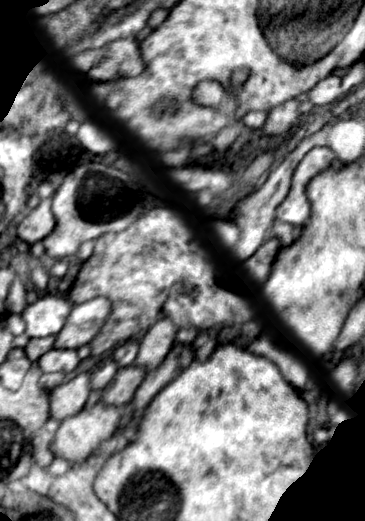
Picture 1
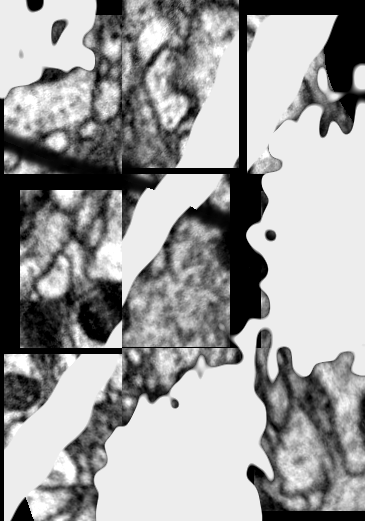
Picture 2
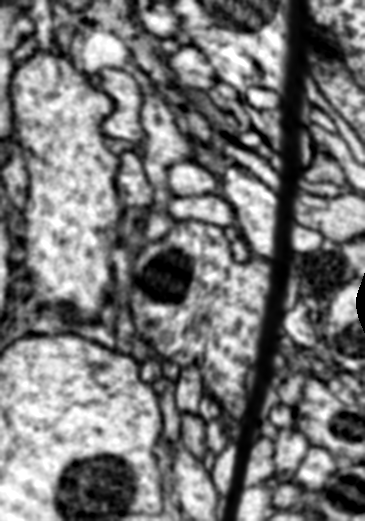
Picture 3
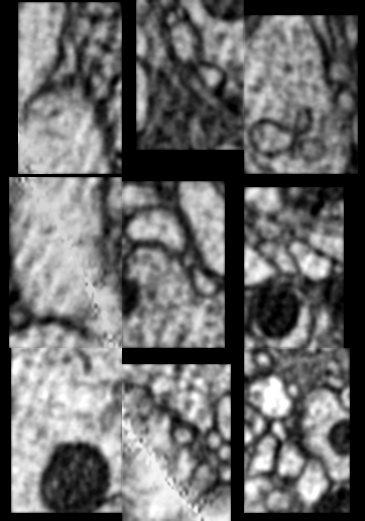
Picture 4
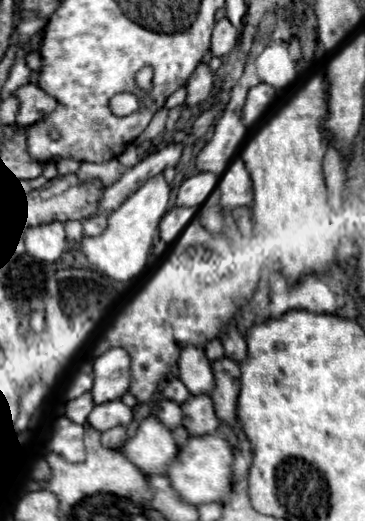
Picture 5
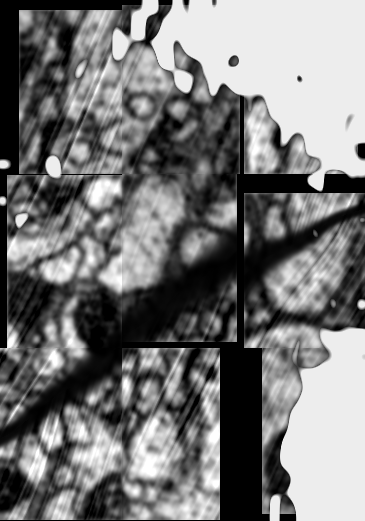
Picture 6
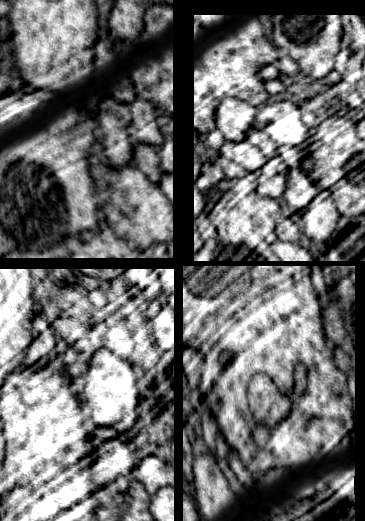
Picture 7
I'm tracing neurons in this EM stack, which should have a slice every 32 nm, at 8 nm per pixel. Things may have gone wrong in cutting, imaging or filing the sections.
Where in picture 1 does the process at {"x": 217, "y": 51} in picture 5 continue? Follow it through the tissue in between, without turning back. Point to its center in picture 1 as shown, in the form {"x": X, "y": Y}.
{"x": 328, "y": 91}

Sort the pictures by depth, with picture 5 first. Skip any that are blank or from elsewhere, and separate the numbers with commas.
5, 1, 3, 2, 6, 4, 7

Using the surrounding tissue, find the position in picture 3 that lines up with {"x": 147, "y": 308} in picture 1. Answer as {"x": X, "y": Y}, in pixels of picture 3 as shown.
{"x": 215, "y": 358}

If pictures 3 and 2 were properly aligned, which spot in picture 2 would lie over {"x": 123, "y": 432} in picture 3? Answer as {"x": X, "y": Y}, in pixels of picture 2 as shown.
{"x": 343, "y": 364}

